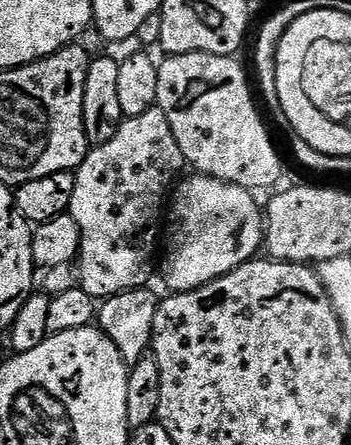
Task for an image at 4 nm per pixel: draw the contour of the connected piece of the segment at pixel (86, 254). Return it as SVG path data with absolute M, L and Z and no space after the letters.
M157 107L144 111L144 115L125 118L115 128L112 139L87 152L84 163L74 173L72 203L68 211L72 219L76 219L76 227L80 227L82 242L76 258L76 277L80 288L88 291L88 295L105 299L129 289L143 288L149 282L146 280L150 272L156 269L155 262L154 265L150 262L154 224L162 213L162 204L165 201L167 204L172 186L179 180L181 169L184 169L184 162L180 143L176 143L176 135L172 135L164 111Z

